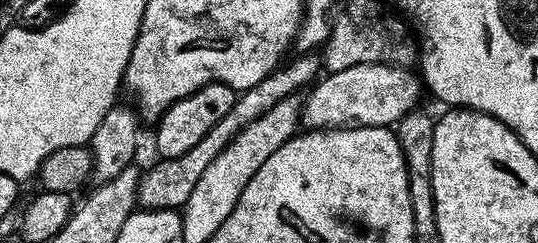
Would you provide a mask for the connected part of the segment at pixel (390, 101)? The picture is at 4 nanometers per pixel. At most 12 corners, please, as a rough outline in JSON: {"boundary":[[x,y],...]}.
{"boundary":[[403,65],[326,72],[304,98],[306,130],[393,127],[423,82]]}

